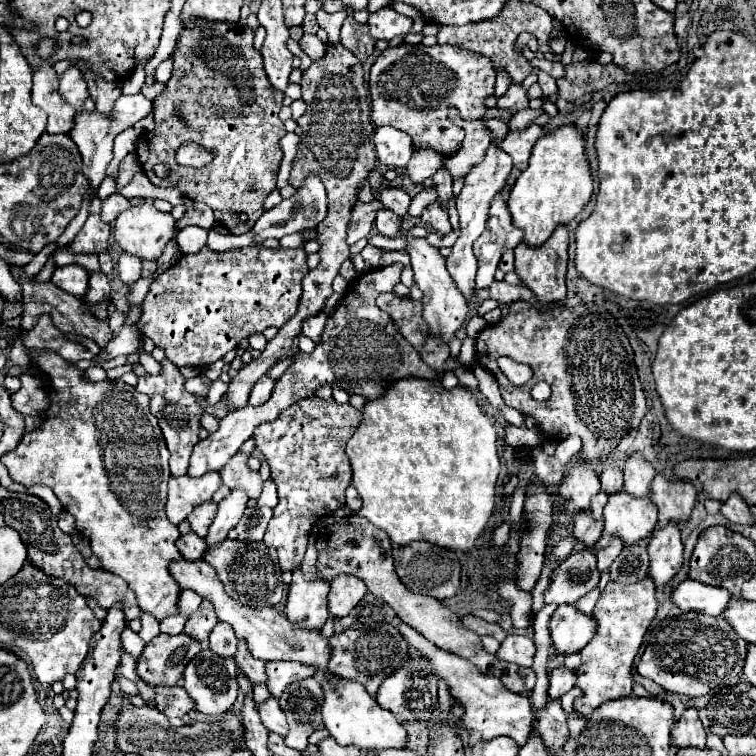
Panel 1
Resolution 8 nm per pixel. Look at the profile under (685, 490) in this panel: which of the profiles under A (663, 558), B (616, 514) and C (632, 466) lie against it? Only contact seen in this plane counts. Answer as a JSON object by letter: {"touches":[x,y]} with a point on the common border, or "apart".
{"A":{"touches":[669,523]},"B":{"touches":[656,508]},"C":{"touches":[650,483]}}

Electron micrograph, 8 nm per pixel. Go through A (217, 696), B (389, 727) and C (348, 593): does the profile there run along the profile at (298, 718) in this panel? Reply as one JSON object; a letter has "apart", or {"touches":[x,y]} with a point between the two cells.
{"A":"apart","B":{"touches":[322,703]},"C":"apart"}

